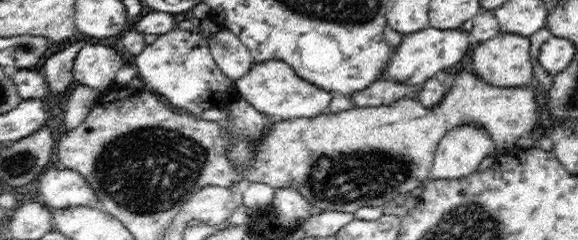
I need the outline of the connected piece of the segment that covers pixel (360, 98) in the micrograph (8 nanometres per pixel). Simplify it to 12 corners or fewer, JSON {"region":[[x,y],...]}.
{"region":[[379,79],[349,98],[355,108],[391,105],[416,88]]}

